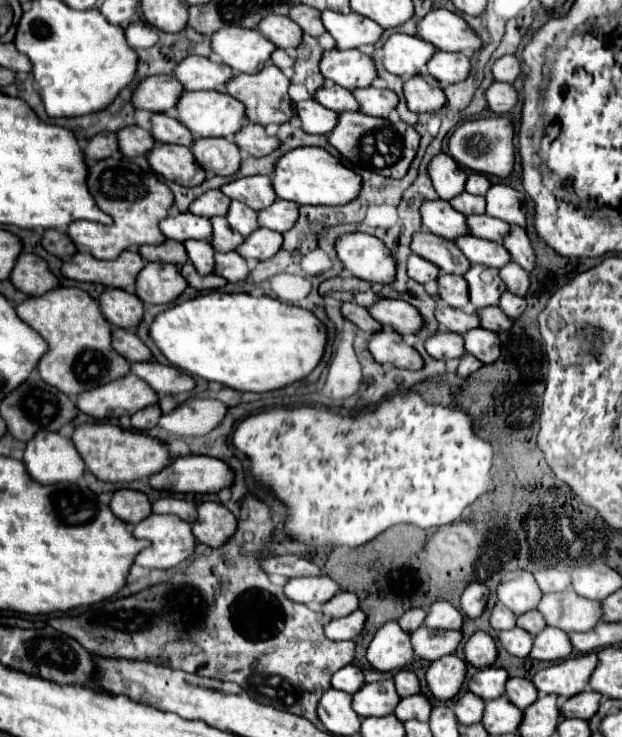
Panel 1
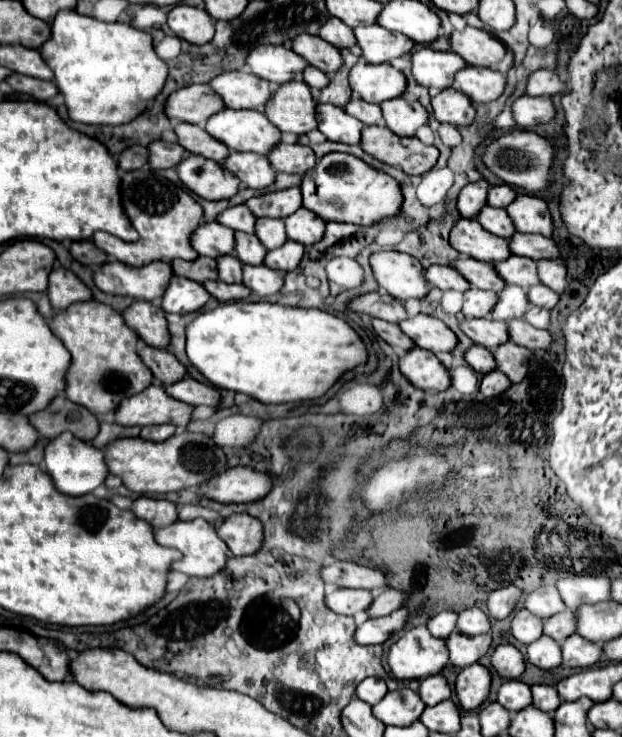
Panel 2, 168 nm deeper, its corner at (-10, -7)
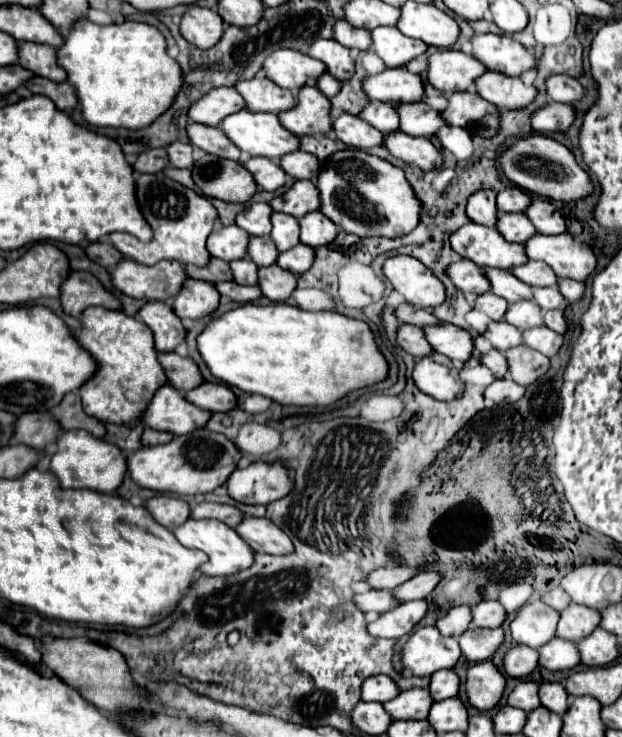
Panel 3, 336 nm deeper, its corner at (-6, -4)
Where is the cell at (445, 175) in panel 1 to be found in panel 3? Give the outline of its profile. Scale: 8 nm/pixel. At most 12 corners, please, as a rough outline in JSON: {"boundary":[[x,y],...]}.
{"boundary":[[478,189],[468,197],[466,215],[494,227],[496,191]]}

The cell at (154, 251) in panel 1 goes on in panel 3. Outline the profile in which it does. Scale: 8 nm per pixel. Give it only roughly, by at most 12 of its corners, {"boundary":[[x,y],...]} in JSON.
{"boundary":[[216,257],[208,265],[184,265],[188,277],[230,281],[230,267]]}

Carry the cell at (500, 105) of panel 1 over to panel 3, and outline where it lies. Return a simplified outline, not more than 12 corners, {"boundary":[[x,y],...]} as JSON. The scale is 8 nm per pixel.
{"boundary":[[568,103],[538,107],[530,125],[538,133],[566,131],[574,121]]}

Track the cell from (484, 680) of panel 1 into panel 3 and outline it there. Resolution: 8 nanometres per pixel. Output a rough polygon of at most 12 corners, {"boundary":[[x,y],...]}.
{"boundary":[[522,681],[508,695],[508,705],[526,713],[540,707],[538,685]]}

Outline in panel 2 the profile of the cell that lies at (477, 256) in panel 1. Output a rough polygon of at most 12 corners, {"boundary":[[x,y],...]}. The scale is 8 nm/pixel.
{"boundary":[[510,256],[494,264],[508,284],[540,284],[530,258]]}

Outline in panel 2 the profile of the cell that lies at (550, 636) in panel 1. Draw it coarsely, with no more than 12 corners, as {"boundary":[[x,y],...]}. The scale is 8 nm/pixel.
{"boundary":[[572,634],[562,642],[564,666],[590,668],[602,646]]}

